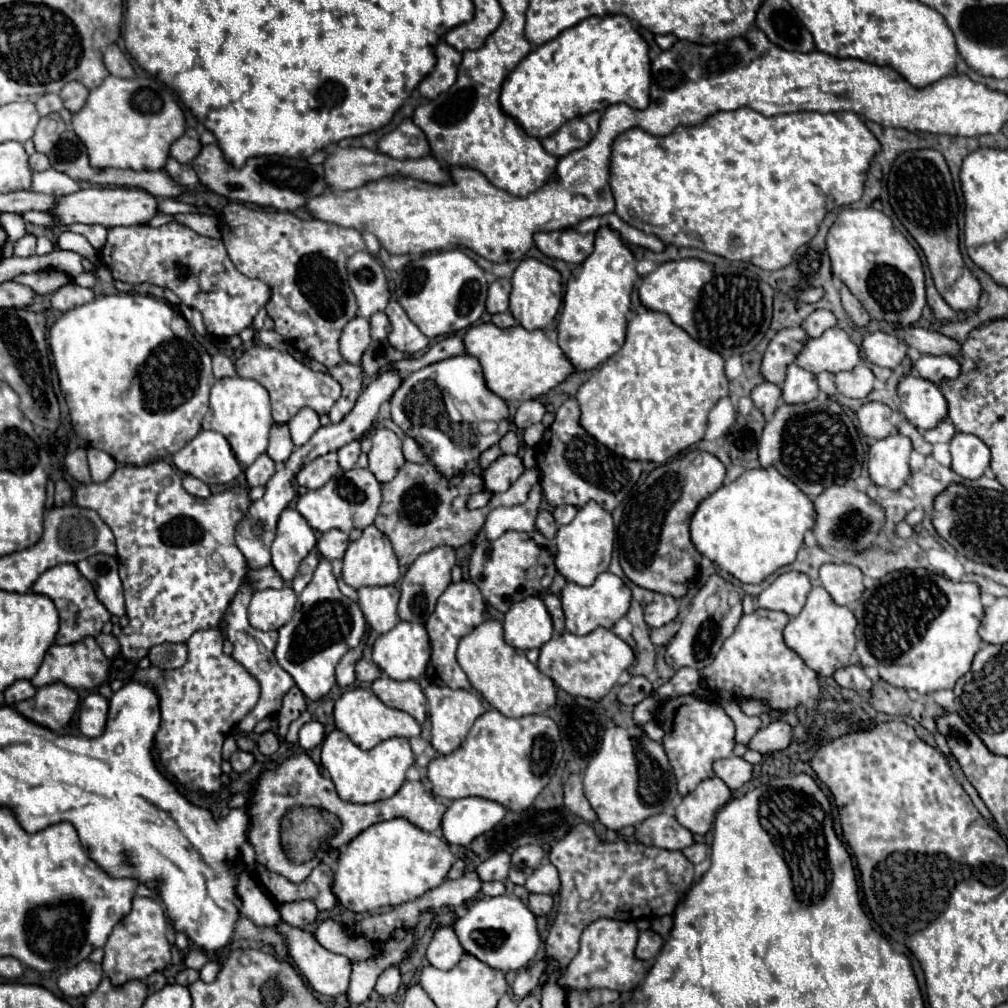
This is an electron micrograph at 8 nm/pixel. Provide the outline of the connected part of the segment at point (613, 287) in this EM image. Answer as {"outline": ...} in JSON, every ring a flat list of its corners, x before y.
{"outline":[[608,226,598,228,594,251,572,270,566,284,564,306,558,322,558,344,578,370,592,370,622,348,626,338,630,294,638,280,640,274,636,272,634,252,620,232]]}

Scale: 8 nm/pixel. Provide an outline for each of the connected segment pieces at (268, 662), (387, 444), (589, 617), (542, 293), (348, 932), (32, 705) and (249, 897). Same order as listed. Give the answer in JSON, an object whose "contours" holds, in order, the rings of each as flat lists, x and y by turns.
{"contours":[[[228,612,224,614,224,620,226,620,226,630,230,630,230,632,226,632,226,638,234,644,232,658,234,658,238,664,242,664,242,666,258,680,258,684,260,684,260,700,258,700,258,704,256,704,254,710,250,710,250,712,240,720,240,724,236,726,236,730,238,730,240,734,250,734,250,732,254,730,254,726,256,726,262,718,278,714,278,710,280,710,280,706,282,706,282,696,294,686,294,680,292,680,292,676,288,676,288,672,286,672,284,668,278,666,278,662,276,662,276,658,274,658,276,632,260,632,260,630,248,626,248,624,238,624,238,622,234,622,234,620,232,620,230,626,228,626]],[[378,428,372,434,372,450,368,452,368,460,368,470,376,476,376,480,390,482,406,462,402,456,402,440,392,430]],[[602,572,596,578,596,582,588,588,568,582,564,586,560,598,562,598,564,616,566,616,566,630,572,634,584,636,584,634,590,634,592,630,596,630,598,626,610,630,620,618,624,618,630,608,632,594,630,594,630,588,618,576,614,576,612,572]],[[524,258,512,276,512,292,510,292,512,316,526,330,538,330,538,328,546,328,556,318,560,306,562,306,562,276,560,276,560,272,536,258]],[[328,918,318,926,314,936,330,952,344,954,346,958,350,958,350,962,352,962,352,978,350,978,350,990,348,990,350,1004,366,1002,370,992,374,990,374,984,376,984,376,978,380,976,380,972,388,970,390,966,400,966,416,950,416,928,396,928,396,932,392,932,392,936,388,940,372,942,362,932,354,932,346,924]],[[48,684,38,688,36,696,16,704,14,708,28,720,44,726,52,732,60,732,74,716,78,706,76,690,68,688,66,684]],[[240,872,236,894,240,900,240,914,252,920,256,926,272,928,276,920,282,920,278,906,268,900,268,894,260,888,260,884,256,884,256,880,252,880,250,872]]]}

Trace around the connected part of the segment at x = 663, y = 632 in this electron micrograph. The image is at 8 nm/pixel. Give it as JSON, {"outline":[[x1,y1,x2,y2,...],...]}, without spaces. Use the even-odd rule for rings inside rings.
{"outline":[[676,618,674,622,670,622,670,624,662,626,662,628,650,630,650,640,652,640,654,644,662,644,662,646,664,646,664,644,668,644,668,642,672,640,672,636,676,636,678,628,680,628,680,620]]}

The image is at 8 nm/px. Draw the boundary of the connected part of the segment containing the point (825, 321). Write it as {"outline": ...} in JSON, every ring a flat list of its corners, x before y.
{"outline":[[816,310,816,312,812,312,806,320,804,320,804,324,802,324,802,328,806,330,806,334,810,336,810,338,818,338,818,336,822,336,828,328,832,328,832,326,836,326,836,316,832,314,832,312,828,312,828,310]]}

